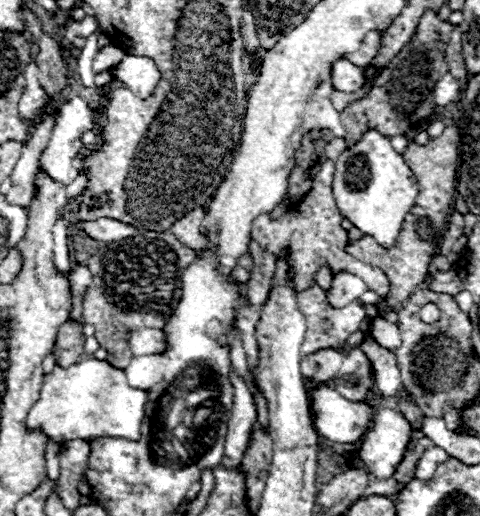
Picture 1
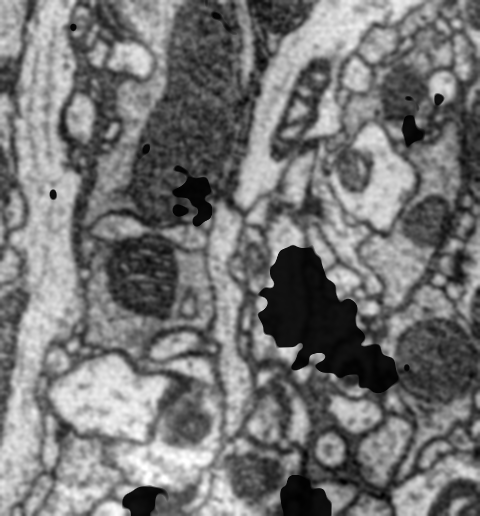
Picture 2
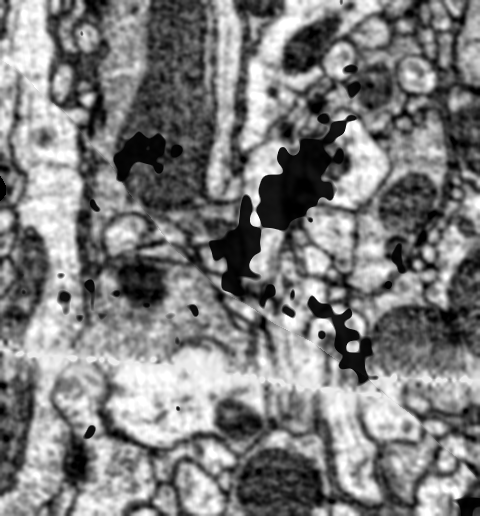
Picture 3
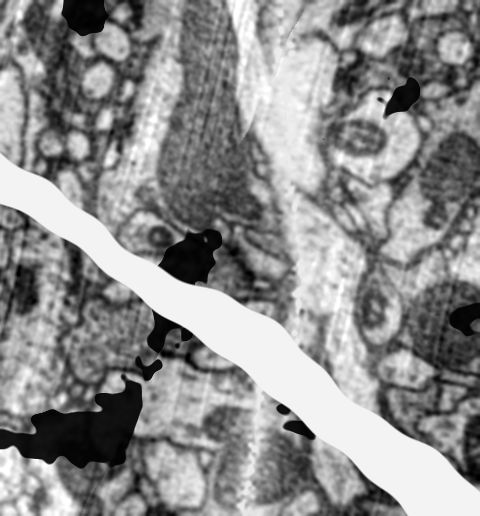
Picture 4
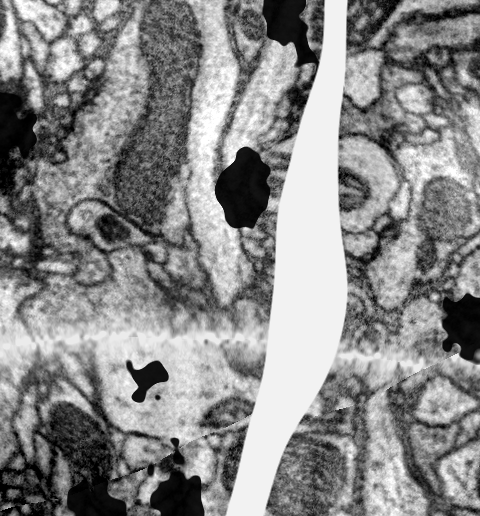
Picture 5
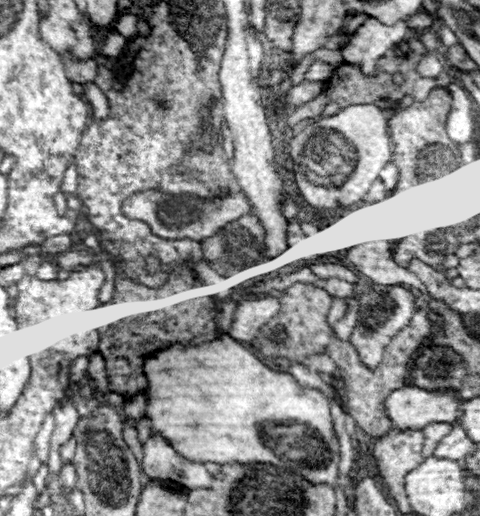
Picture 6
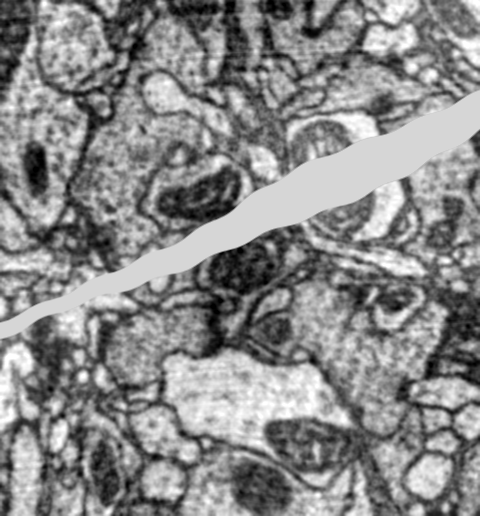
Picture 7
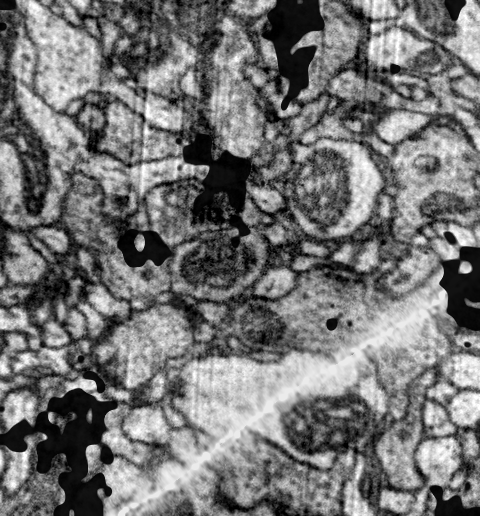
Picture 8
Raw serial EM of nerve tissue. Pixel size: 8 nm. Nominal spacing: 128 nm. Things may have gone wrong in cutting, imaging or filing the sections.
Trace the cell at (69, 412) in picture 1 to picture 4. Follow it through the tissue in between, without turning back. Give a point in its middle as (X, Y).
(155, 395)

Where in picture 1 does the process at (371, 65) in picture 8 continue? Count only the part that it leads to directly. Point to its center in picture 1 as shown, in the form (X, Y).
(347, 77)

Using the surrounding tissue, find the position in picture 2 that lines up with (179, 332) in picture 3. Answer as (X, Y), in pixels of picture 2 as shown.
(179, 322)

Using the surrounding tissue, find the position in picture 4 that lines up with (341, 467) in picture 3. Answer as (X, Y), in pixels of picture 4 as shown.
(313, 447)

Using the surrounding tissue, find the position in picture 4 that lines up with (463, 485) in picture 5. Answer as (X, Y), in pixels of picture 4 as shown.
(454, 440)

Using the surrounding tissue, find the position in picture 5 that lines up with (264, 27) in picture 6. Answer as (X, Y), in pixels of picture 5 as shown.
(237, 45)

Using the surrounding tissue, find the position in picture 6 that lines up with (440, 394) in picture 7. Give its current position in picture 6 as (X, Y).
(440, 396)

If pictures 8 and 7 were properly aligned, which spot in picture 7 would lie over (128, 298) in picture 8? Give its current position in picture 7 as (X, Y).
(140, 302)

